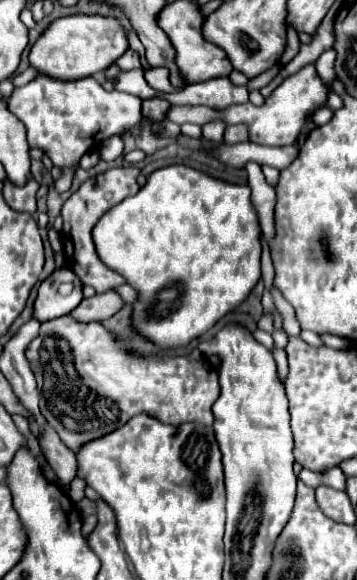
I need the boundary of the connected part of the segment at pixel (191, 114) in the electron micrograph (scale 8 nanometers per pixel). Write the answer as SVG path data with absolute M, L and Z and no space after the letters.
M305 65L301 67L295 75L287 77L267 99L261 107L255 107L251 103L243 105L231 105L229 109L205 109L203 105L172 105L166 115L166 118L177 125L183 123L195 123L195 125L207 125L211 121L223 121L225 125L247 125L249 129L249 141L257 145L269 145L269 147L281 147L281 145L293 145L301 125L305 119L309 119L311 111L323 105L327 99L327 87L321 83L321 79L315 73L315 65Z

